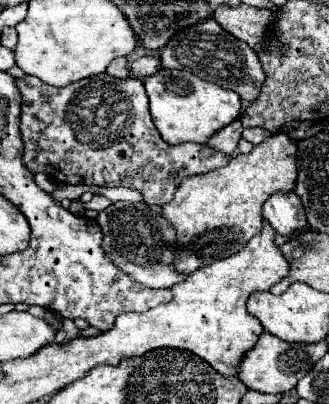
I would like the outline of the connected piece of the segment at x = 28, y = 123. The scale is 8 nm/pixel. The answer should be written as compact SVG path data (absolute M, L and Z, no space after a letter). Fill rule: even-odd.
M102 73L66 89L56 89L58 93L44 93L46 85L26 75L16 79L16 87L22 93L24 165L30 173L46 173L56 183L128 187L140 191L144 203L162 207L172 201L184 177L208 173L232 159L208 145L184 143L172 147L162 141L150 119L148 95L140 79L116 79ZM84 135L92 135L92 139L86 141ZM104 143L110 145L102 147Z

